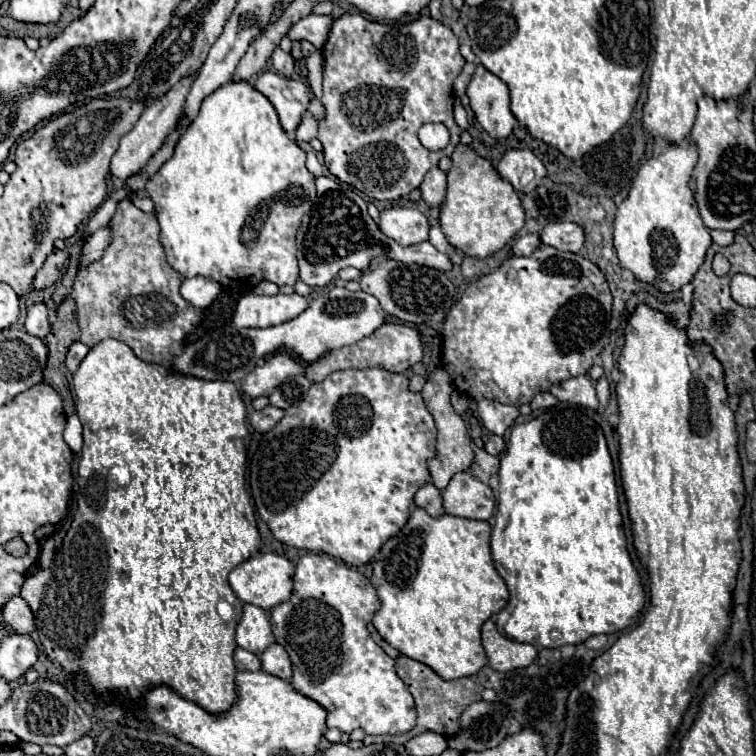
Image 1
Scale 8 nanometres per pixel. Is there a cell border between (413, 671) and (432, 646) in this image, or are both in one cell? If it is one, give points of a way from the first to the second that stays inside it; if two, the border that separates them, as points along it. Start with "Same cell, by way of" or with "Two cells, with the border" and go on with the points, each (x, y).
Two cells, with the border (401, 655), (429, 666), (442, 680), (459, 680), (460, 678), (467, 677), (476, 678)

